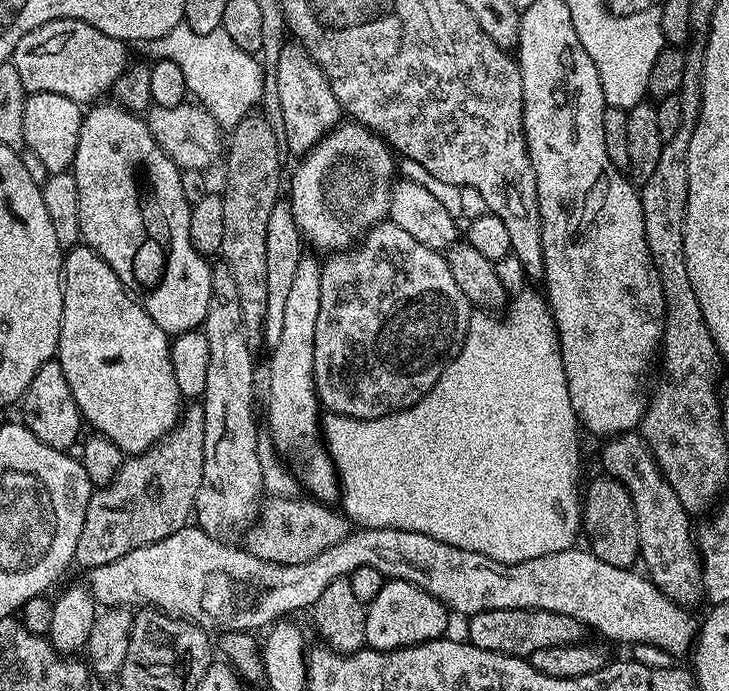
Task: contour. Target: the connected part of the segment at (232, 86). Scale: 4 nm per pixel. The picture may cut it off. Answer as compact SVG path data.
M181 22L157 40L147 41L146 48L153 61L169 60L182 69L189 93L219 122L221 129L231 130L242 118L253 115L256 103L264 96L264 68L253 53L241 50L223 28L210 34L194 34Z

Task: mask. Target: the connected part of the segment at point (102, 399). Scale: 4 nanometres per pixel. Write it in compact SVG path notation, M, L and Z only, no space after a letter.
M77 246L67 249L62 269L64 305L62 326L56 356L70 382L70 394L78 406L83 423L99 435L110 438L125 454L145 452L162 439L182 416L182 397L178 381L174 379L174 366L170 366L170 337L146 314L140 301L124 287L93 248Z

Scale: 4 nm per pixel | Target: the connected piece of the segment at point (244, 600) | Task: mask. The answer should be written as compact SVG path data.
M186 526L158 542L138 546L138 550L122 554L122 558L106 562L106 566L87 569L86 586L92 591L97 605L104 608L155 608L168 616L188 620L212 634L252 632L256 628L267 629L272 626L267 624L274 623L287 612L296 612L299 608L311 609L312 604L318 602L322 590L330 586L330 582L345 579L354 570L358 570L358 566L374 566L374 570L381 572L388 580L410 582L426 590L426 594L438 598L453 613L464 612L465 617L482 610L550 610L554 614L566 614L574 618L585 629L592 631L593 628L612 640L621 640L625 646L653 644L667 650L673 658L680 658L684 651L687 653L698 635L697 621L692 621L693 613L662 594L647 575L639 571L636 573L632 568L610 566L610 562L602 562L602 558L595 556L591 550L584 549L583 552L580 546L546 554L542 558L530 558L526 562L503 564L494 558L486 558L486 554L462 550L458 546L438 542L438 538L430 538L426 534L393 528L360 528L349 531L348 536L338 542L338 546L330 546L330 550L324 550L318 554L318 558L310 558L310 562L275 564L240 548L216 540L198 526Z

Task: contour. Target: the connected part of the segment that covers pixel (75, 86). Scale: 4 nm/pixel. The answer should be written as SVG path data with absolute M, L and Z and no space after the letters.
M51 20L21 38L10 62L22 77L25 93L62 94L84 106L114 86L130 63L128 48L125 41L110 38L110 34L102 34L102 30L81 20Z

